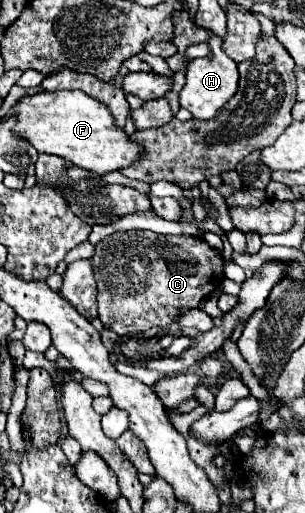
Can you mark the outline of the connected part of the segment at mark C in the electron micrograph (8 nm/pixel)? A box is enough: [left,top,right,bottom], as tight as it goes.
[92,230,224,336]

